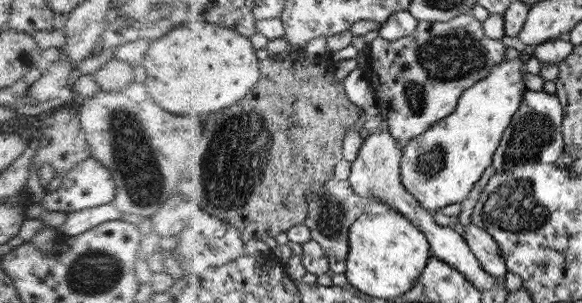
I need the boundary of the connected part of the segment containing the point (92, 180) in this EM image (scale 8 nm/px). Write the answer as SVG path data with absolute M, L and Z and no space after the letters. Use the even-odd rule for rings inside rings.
M93 156L76 164L62 180L57 191L43 196L44 210L71 213L113 202L115 198L113 177Z

